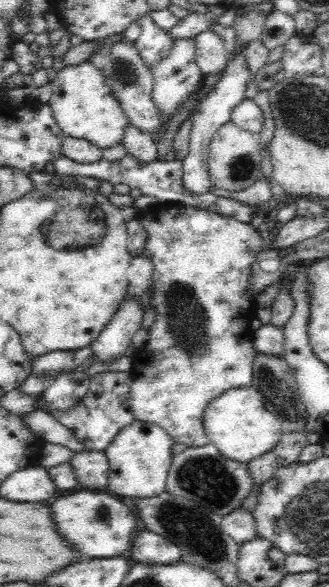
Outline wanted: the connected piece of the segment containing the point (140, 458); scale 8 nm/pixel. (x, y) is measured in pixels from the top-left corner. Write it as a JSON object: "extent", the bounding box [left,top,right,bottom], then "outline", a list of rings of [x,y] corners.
{"extent":[103,420,174,498],"outline":[[[133,420],[131,425],[125,426],[114,437],[110,446],[103,452],[109,464],[107,490],[119,496],[129,496],[129,498],[155,498],[166,490],[166,478],[168,470],[172,464],[171,447],[174,443],[161,426],[156,426],[152,422],[141,422]]]}

